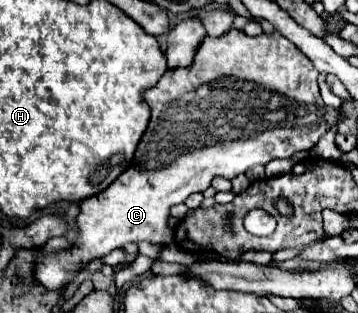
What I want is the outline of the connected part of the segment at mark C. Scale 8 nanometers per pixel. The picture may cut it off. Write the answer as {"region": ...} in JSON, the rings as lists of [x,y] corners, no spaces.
{"region":[[[228,29],[220,37],[206,35],[194,53],[192,65],[168,69],[164,77],[144,93],[144,99],[150,105],[152,117],[134,151],[132,165],[128,165],[104,191],[82,201],[76,219],[80,235],[70,251],[38,257],[36,281],[46,289],[68,285],[88,261],[104,257],[126,243],[172,243],[174,231],[168,227],[170,207],[184,203],[192,193],[206,191],[214,177],[234,179],[254,165],[266,165],[272,159],[290,157],[302,149],[308,151],[318,143],[326,129],[338,123],[338,111],[322,103],[318,71],[312,67],[310,59],[302,51],[296,51],[296,45],[276,31],[258,37],[248,37],[240,29]]]}

